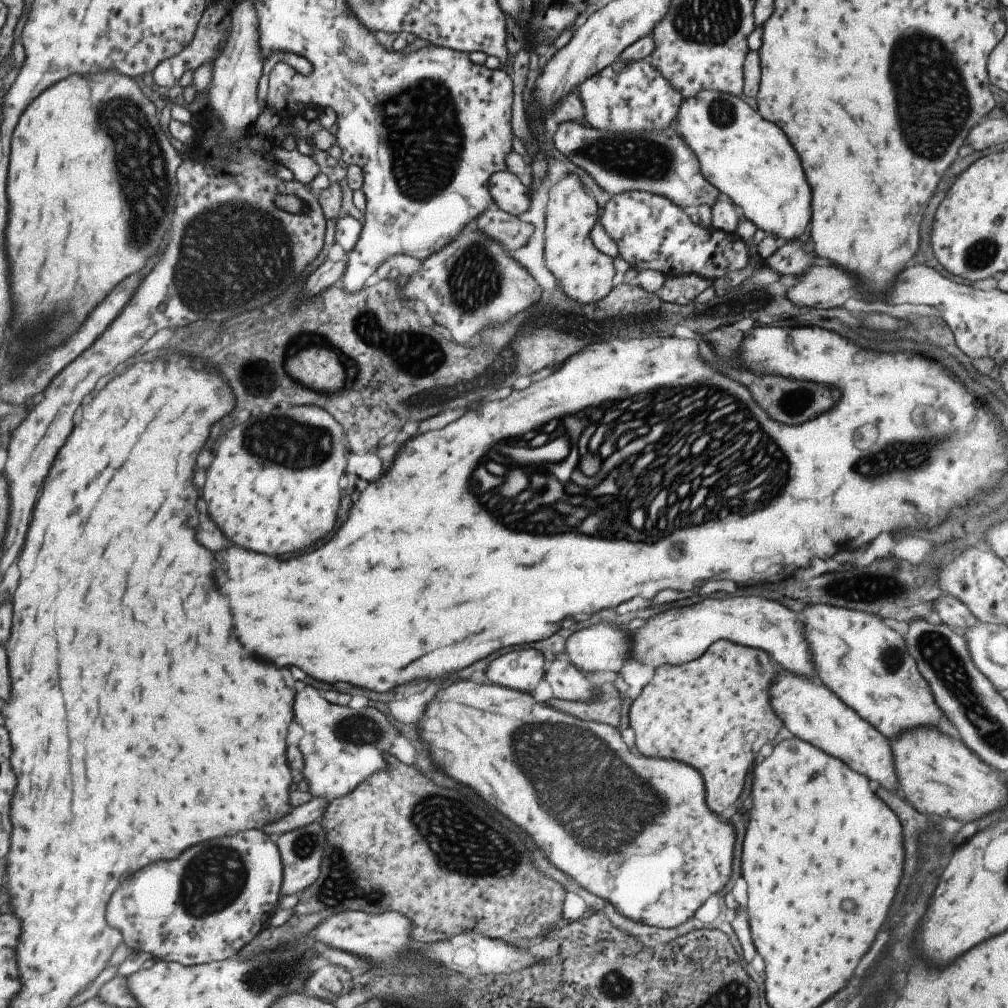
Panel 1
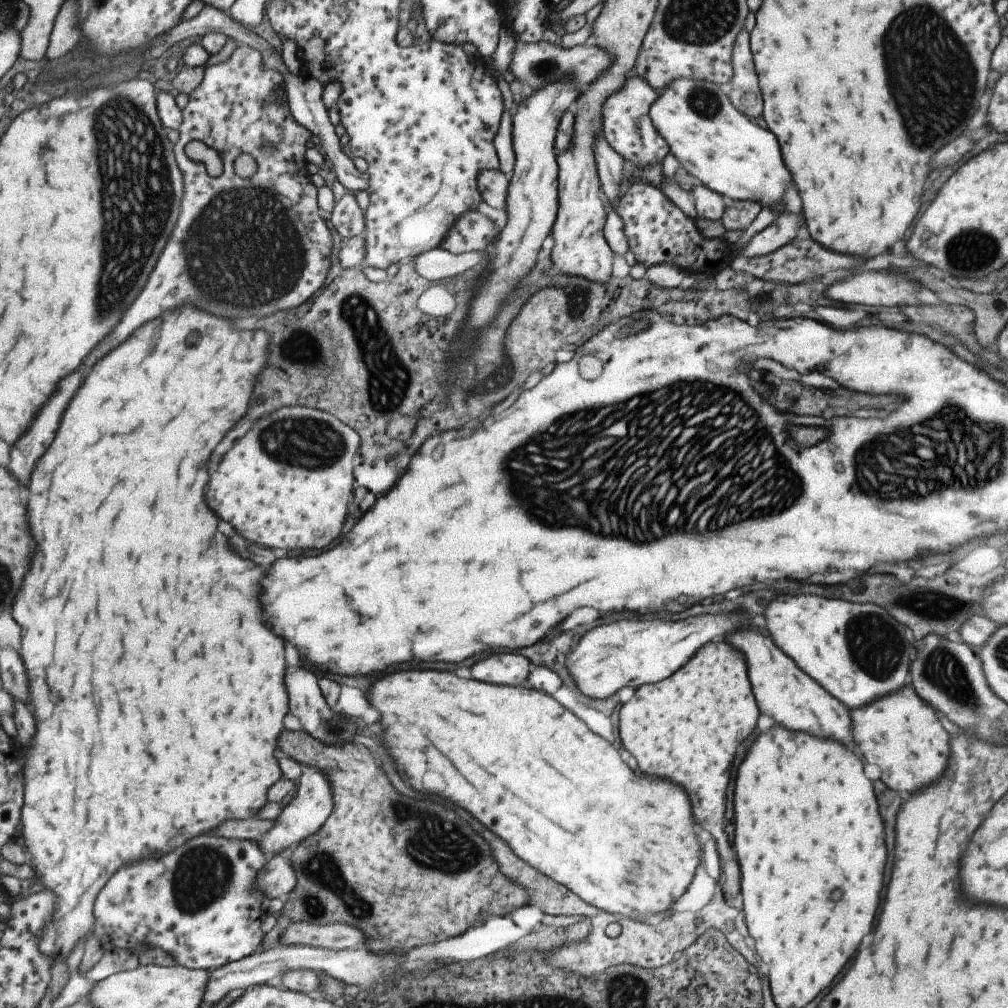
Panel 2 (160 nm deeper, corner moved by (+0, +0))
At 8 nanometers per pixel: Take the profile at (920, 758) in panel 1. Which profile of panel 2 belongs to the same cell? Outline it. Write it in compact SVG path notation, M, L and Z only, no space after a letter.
M903 686L873 702L847 710L851 718L851 738L861 756L881 770L883 784L895 792L909 792L935 782L945 768L947 736L931 708L912 686Z

